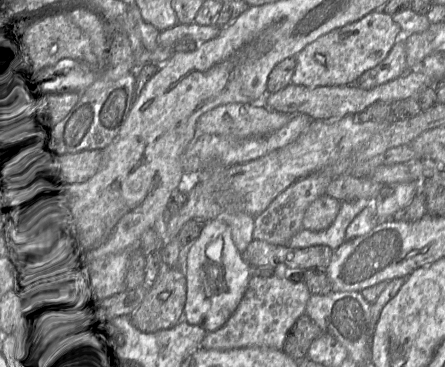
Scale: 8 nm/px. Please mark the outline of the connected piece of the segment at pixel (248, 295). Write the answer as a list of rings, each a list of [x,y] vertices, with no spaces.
[[[282,271],[268,278],[252,275],[244,296],[234,313],[221,328],[207,332],[201,347],[214,350],[232,350],[246,347],[268,347],[282,350],[288,331],[296,320],[305,314],[306,304],[310,296],[311,292],[303,281],[292,282],[282,275]]]

